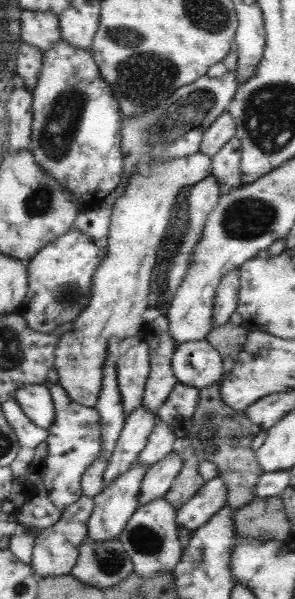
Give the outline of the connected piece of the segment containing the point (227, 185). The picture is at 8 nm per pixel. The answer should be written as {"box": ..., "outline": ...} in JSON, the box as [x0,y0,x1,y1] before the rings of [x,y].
{"box":[211,135,243,197],"outline":[[[235,135],[211,158],[212,174],[221,187],[221,197],[243,184],[240,172],[241,149],[241,140]]]}

